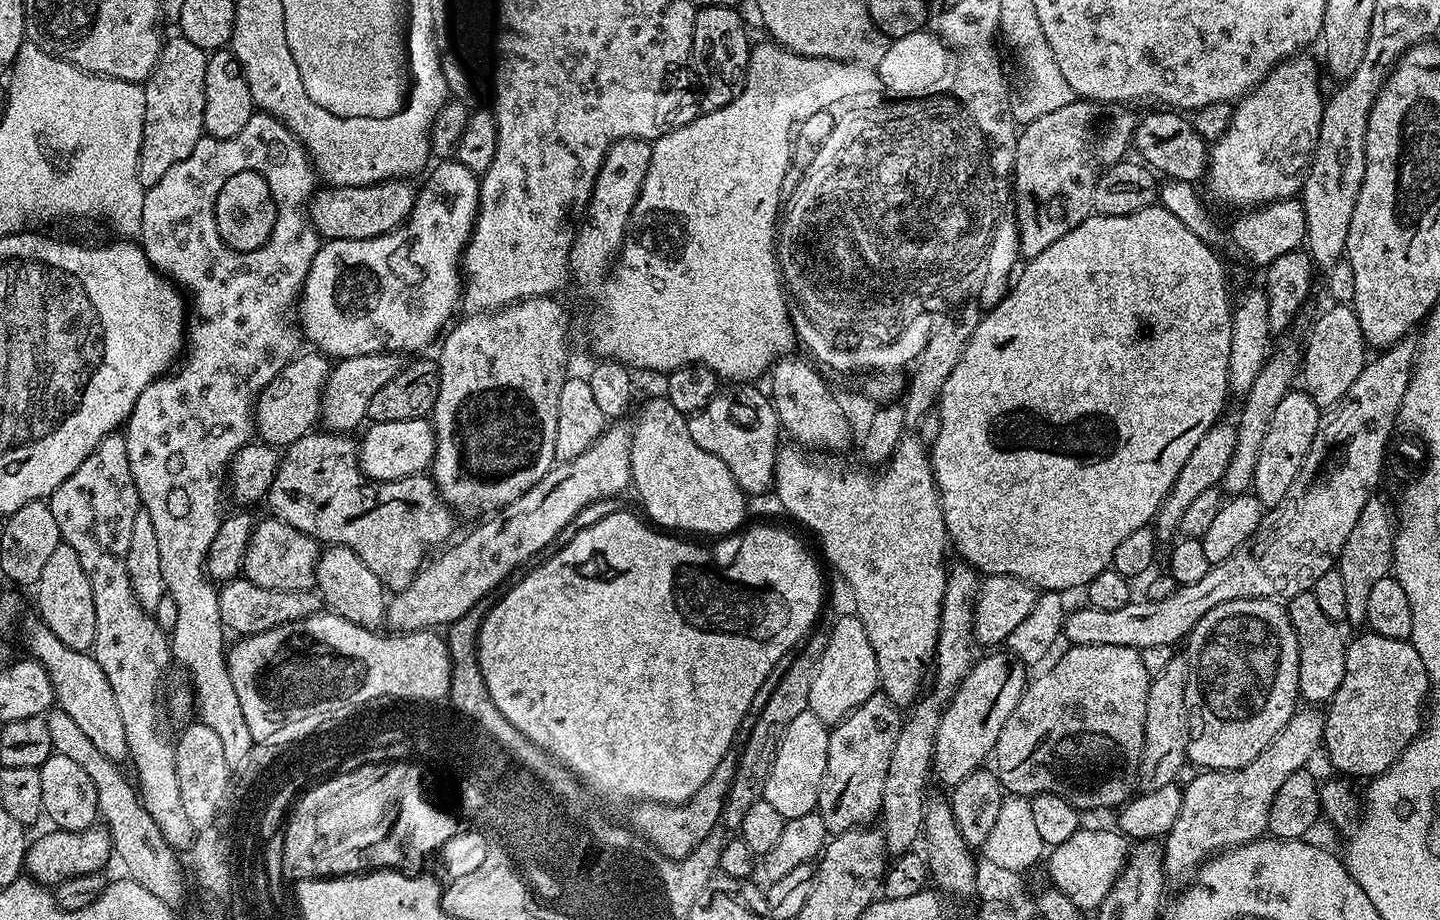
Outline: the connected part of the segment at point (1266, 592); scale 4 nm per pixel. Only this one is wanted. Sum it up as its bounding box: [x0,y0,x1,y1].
[1063,334,1417,650]

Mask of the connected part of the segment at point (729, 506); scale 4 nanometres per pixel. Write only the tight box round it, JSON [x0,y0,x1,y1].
[630,398,748,536]

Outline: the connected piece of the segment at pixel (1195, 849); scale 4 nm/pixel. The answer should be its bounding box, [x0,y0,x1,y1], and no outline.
[1162,707,1325,881]

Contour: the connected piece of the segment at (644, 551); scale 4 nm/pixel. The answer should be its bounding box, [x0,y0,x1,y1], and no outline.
[480,510,824,806]

